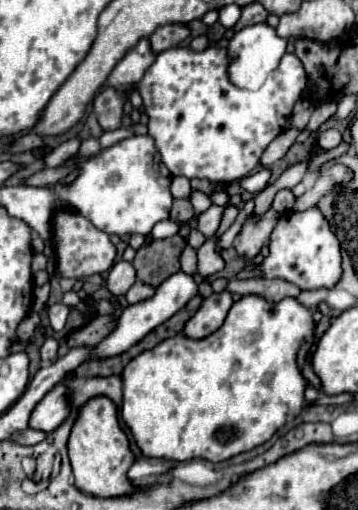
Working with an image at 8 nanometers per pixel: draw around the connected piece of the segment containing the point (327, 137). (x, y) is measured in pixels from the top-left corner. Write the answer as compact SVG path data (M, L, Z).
M328 128L328 130L322 132L320 138L318 138L318 144L320 144L322 150L332 150L332 148L336 148L340 142L342 142L342 134L340 134L340 130L336 130L336 128Z

